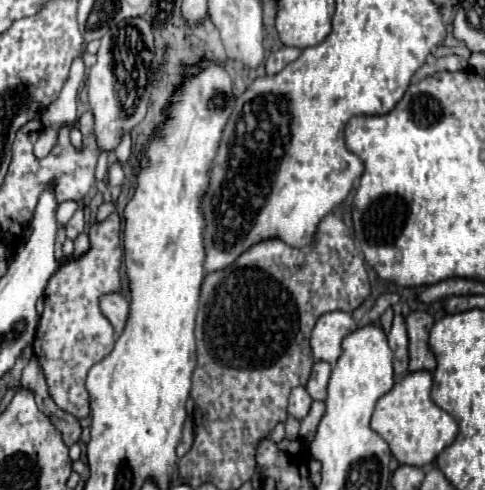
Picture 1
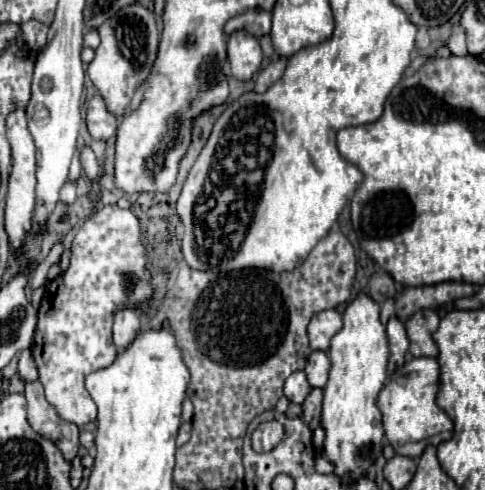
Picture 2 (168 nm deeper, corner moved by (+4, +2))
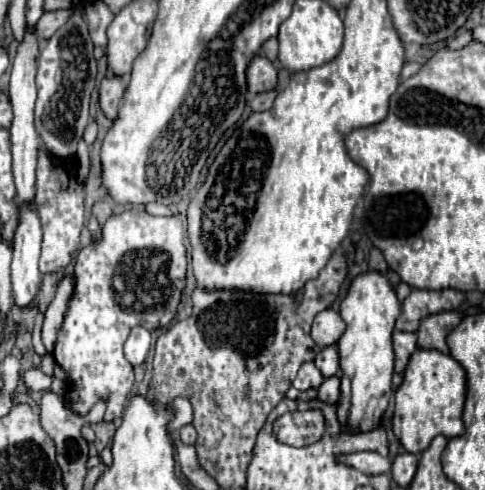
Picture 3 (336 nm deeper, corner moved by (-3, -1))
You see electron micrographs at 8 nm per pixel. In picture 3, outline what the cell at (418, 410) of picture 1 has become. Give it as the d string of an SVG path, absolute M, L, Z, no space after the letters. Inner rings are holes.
M417 349L403 375L403 383L395 391L395 415L393 433L399 437L409 453L421 453L429 447L431 439L445 435L447 439L457 437L465 431L463 427L463 403L467 391L465 369L445 353L437 349Z

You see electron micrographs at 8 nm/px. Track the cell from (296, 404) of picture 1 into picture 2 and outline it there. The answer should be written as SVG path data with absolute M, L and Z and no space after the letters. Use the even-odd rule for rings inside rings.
M294 372L292 376L288 376L286 384L284 384L284 396L288 398L290 404L302 404L306 400L306 396L310 394L310 384L306 380L304 372Z

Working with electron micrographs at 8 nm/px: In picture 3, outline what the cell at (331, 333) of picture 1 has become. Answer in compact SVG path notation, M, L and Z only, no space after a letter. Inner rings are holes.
M325 309L315 317L311 327L311 337L319 347L329 347L339 341L343 331L345 331L345 321L341 319L341 315L333 309Z

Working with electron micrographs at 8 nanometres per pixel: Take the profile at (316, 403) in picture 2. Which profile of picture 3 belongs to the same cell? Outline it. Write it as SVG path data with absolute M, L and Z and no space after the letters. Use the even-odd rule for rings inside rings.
M335 373L333 377L327 377L319 385L319 399L325 401L325 403L337 403L337 399L339 399L339 385L341 385L339 373Z

